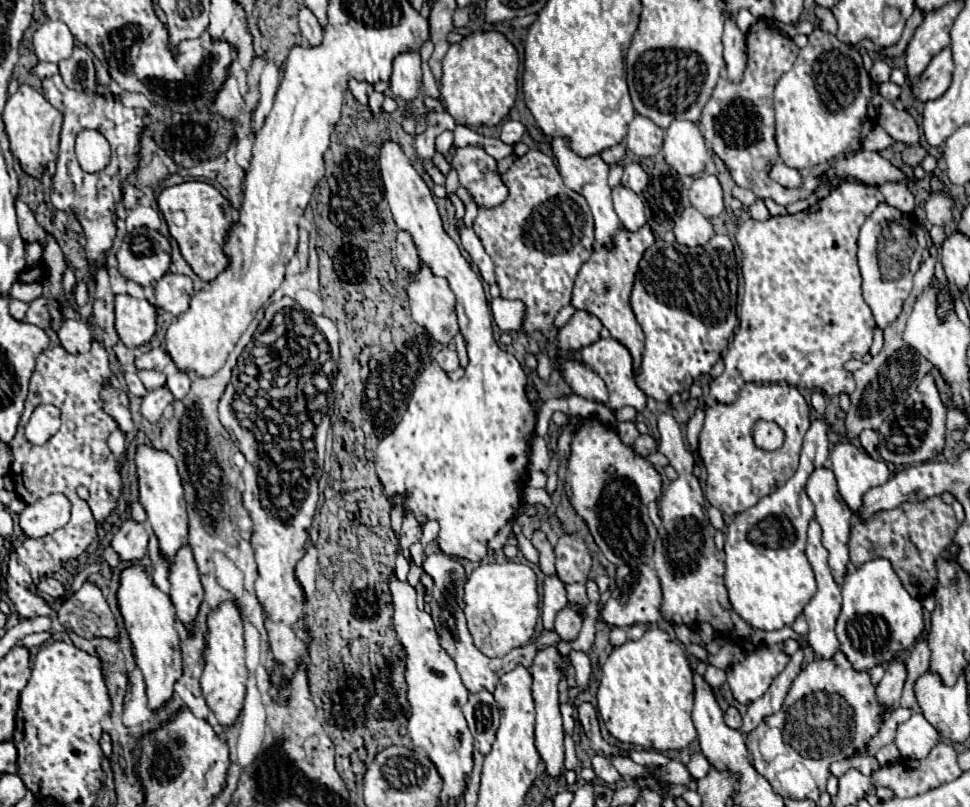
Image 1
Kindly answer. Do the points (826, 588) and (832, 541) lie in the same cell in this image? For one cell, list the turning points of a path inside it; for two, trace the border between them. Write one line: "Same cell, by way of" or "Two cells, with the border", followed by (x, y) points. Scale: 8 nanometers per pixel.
Two cells, with the border (814, 518), (822, 529), (821, 541), (823, 547), (828, 551), (829, 567), (833, 572), (835, 581), (841, 586)

